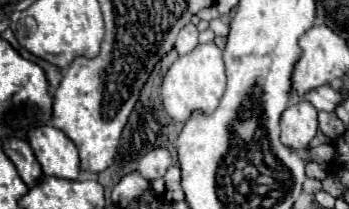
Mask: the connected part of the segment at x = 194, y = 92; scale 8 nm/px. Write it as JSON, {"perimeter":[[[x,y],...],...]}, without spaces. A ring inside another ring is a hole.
{"perimeter":[[[215,43],[199,45],[193,53],[181,55],[171,65],[161,87],[165,111],[173,121],[179,123],[185,123],[197,111],[203,115],[211,115],[219,107],[223,93],[225,93],[225,65],[223,65],[223,53]]]}

